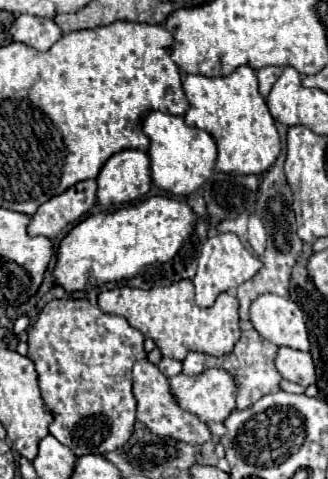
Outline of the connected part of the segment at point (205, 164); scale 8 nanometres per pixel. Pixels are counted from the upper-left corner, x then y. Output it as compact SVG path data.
M149 112L143 120L143 132L151 142L147 154L151 158L151 180L157 188L175 196L187 196L211 178L217 160L217 148L215 140L207 132L191 128L181 116L165 112Z

